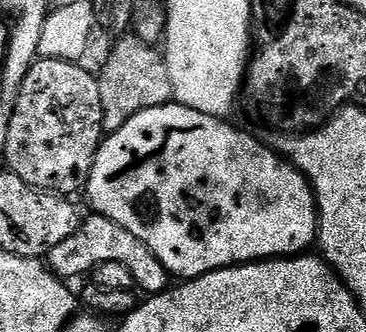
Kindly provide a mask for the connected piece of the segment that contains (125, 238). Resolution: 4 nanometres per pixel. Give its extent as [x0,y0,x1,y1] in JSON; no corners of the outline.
[47,214,171,294]

